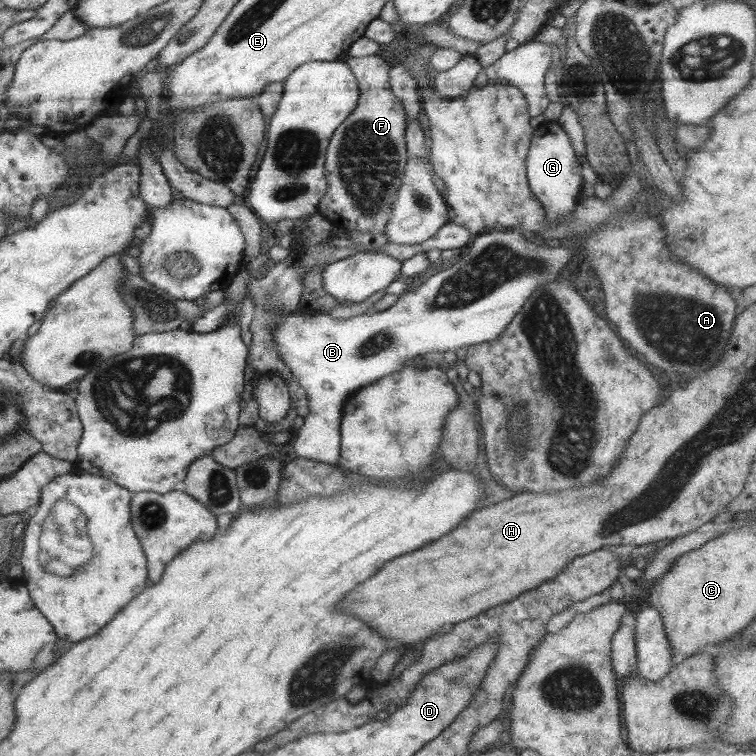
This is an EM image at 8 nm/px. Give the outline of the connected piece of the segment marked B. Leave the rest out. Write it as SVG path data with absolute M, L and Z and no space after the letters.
M493 231L476 235L459 253L458 260L452 267L430 276L412 292L406 291L385 311L369 311L346 319L332 318L328 313L308 313L298 308L286 315L278 315L272 329L272 342L276 344L276 350L284 364L288 364L292 380L298 381L310 400L310 411L304 417L302 426L295 432L296 438L290 445L292 452L305 459L336 464L340 458L340 420L347 399L370 383L398 372L404 365L412 364L416 356L436 350L456 351L500 337L536 287L544 282L554 281L570 262L570 258L578 255L579 251L572 248L561 245L558 248L536 246L536 240L528 240L520 232Z

